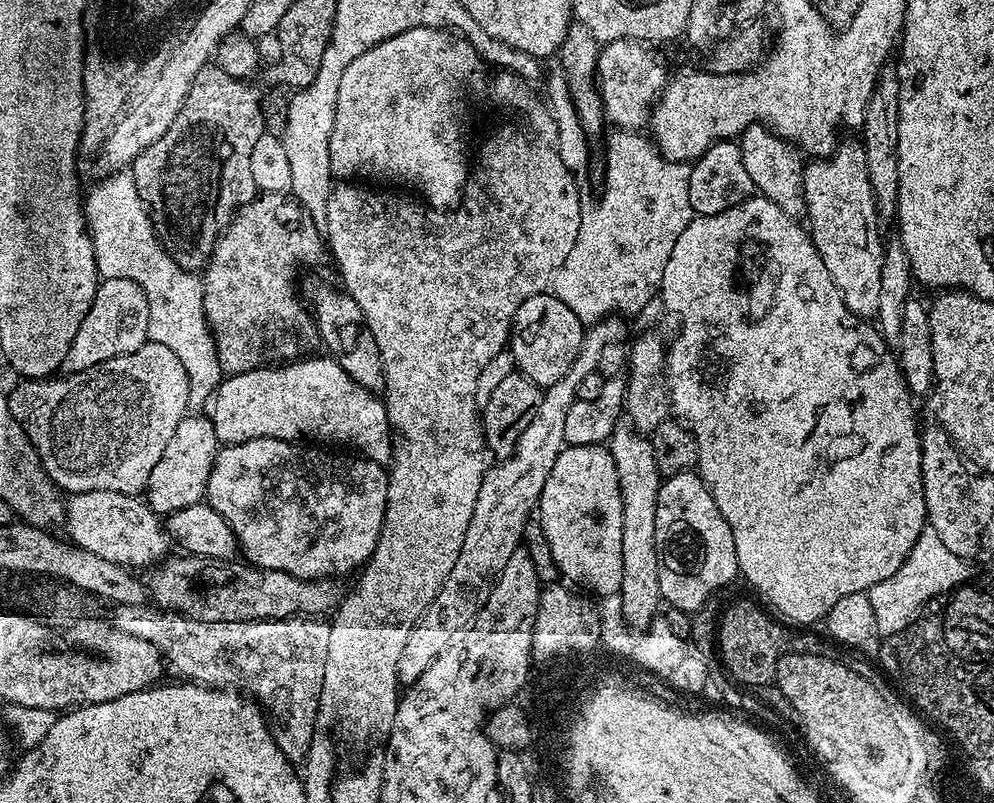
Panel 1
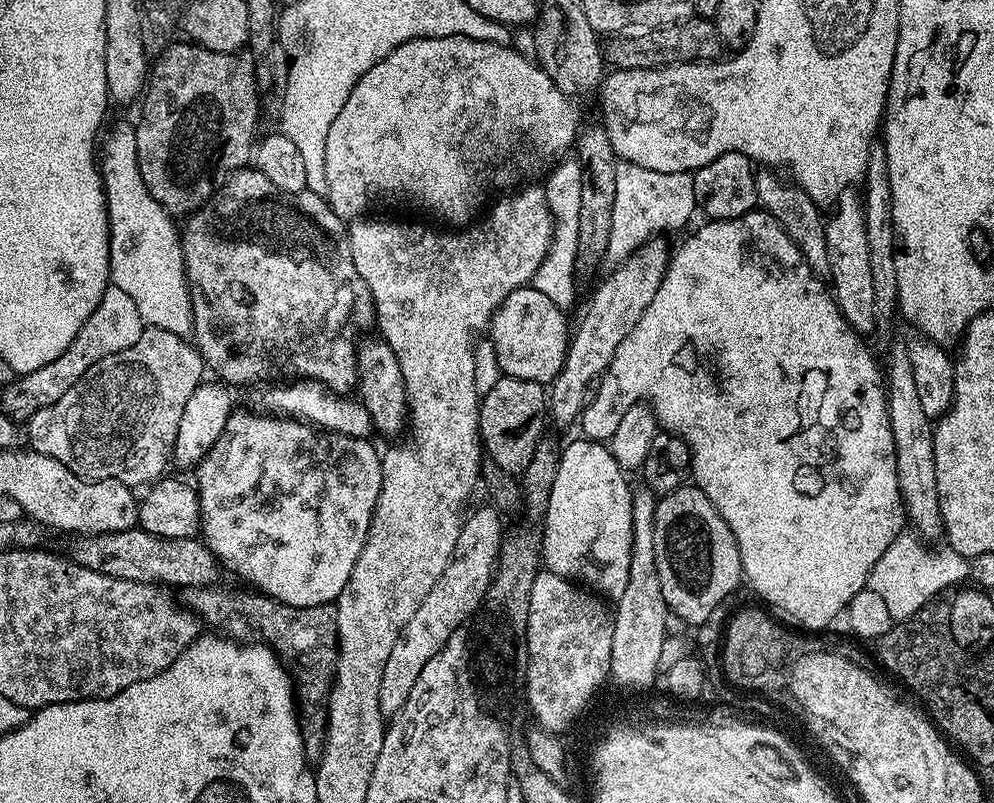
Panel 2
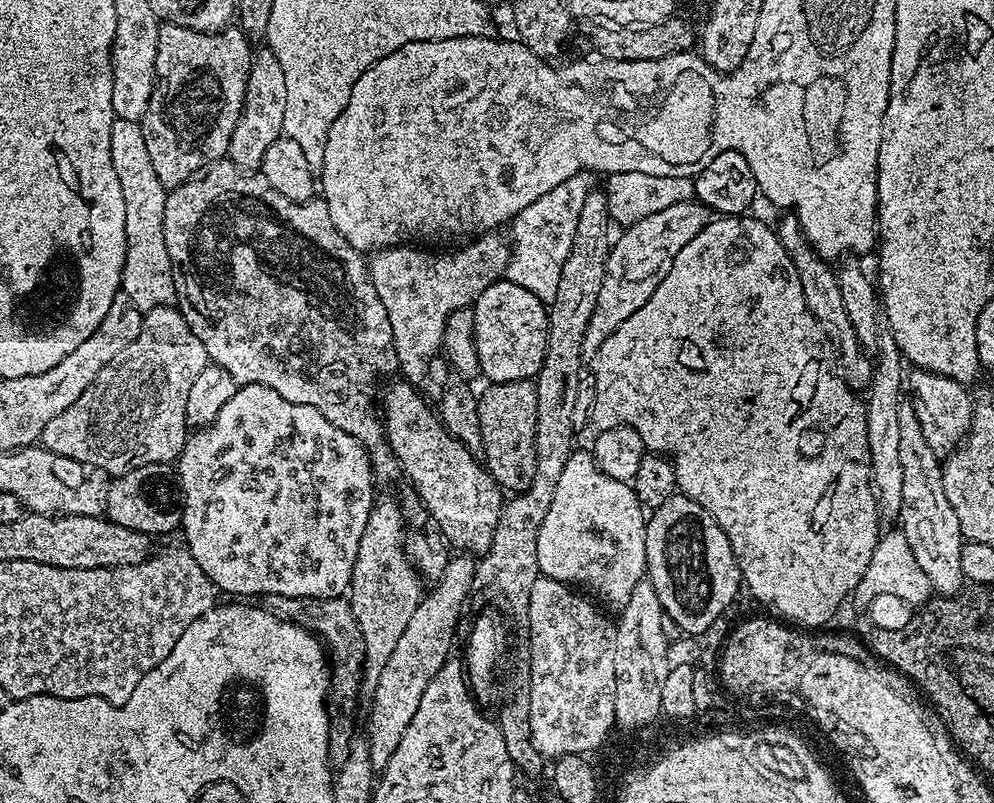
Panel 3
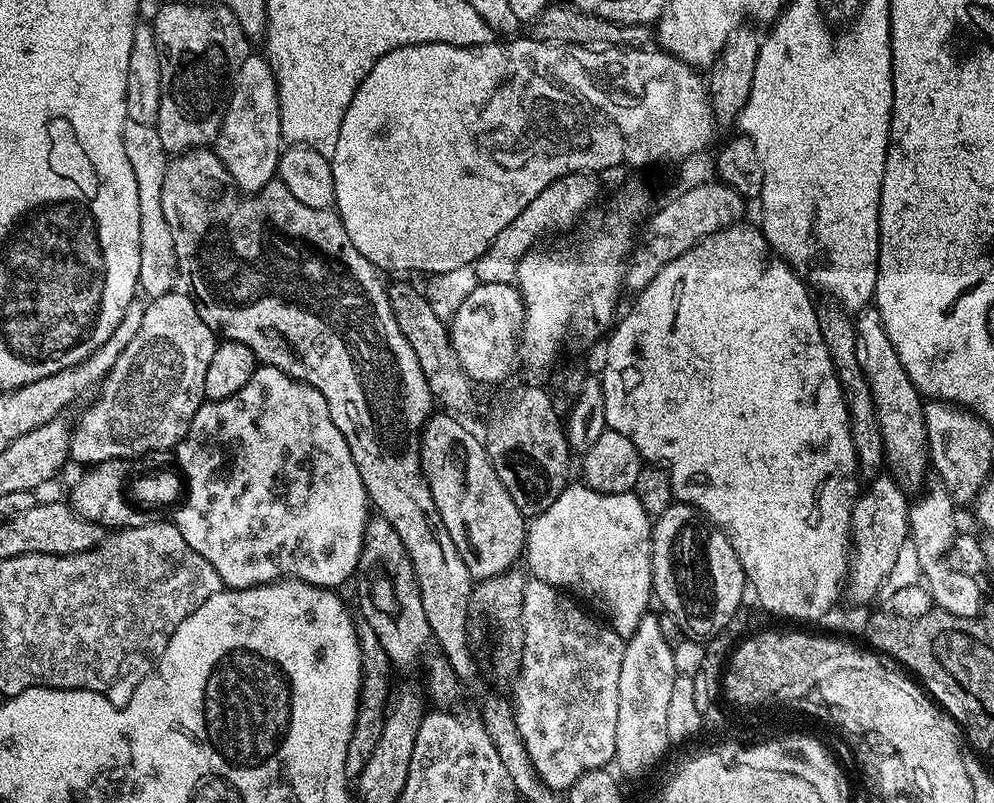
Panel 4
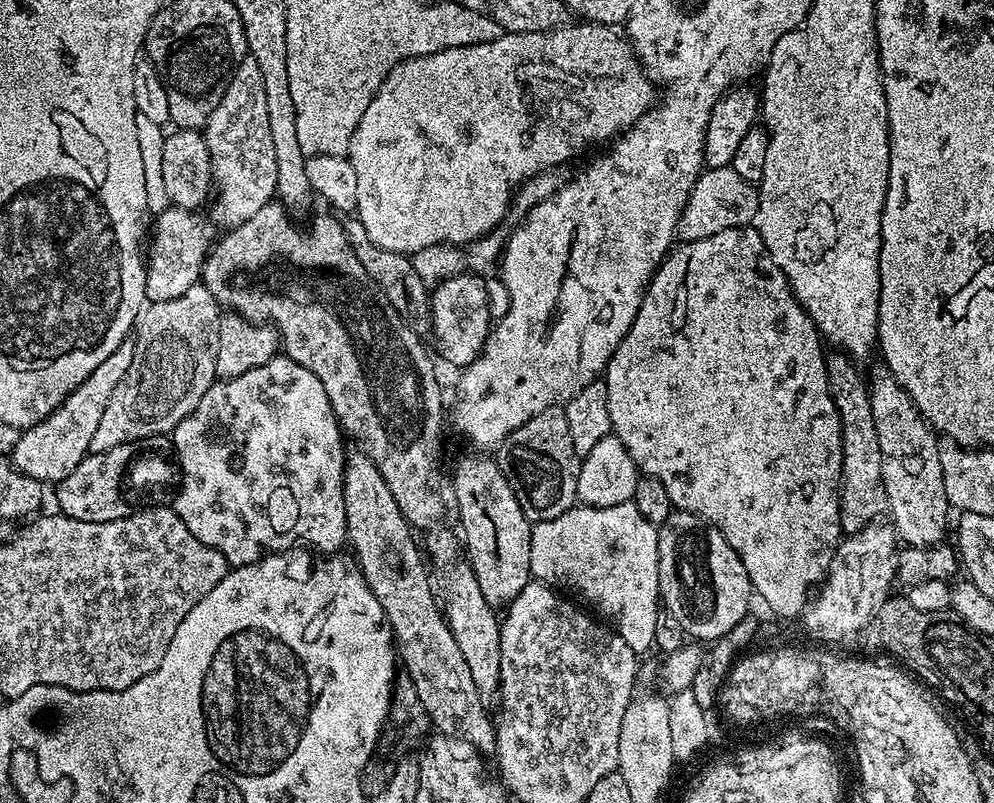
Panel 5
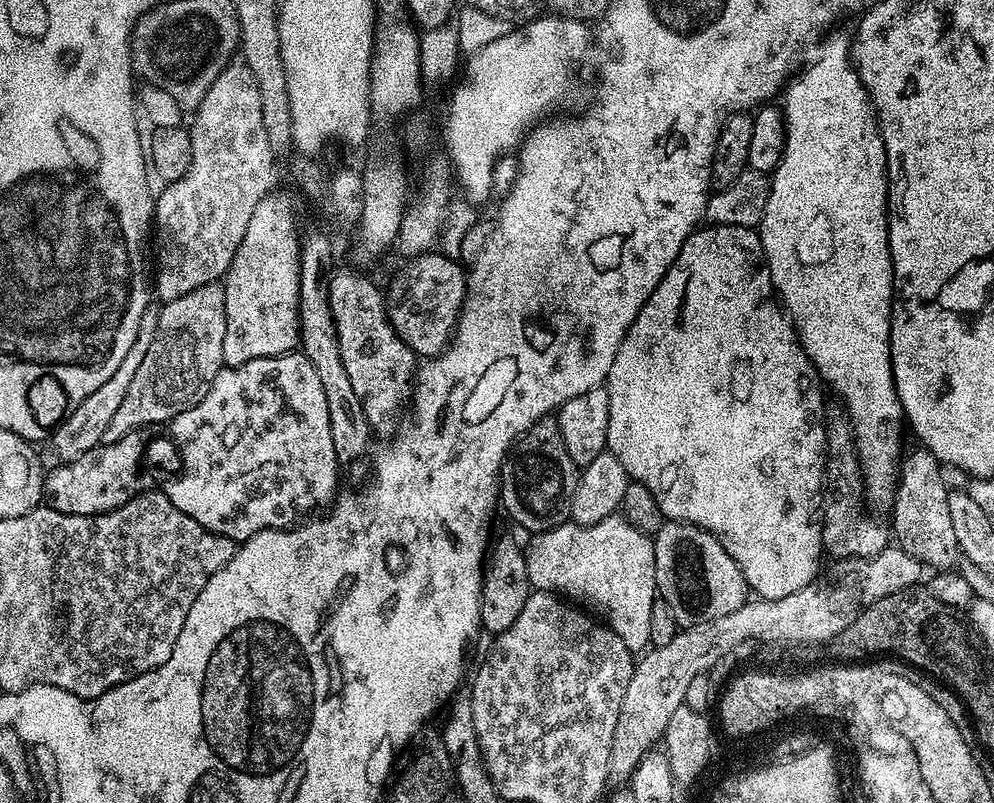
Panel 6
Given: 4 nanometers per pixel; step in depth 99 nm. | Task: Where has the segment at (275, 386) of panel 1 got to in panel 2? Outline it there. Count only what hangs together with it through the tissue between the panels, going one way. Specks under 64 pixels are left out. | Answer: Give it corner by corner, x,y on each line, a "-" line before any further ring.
300,378
295,382
280,382
275,386
265,388
268,389
261,394
261,406
259,405
265,413
286,416
293,420
313,421
325,432
337,432
343,436
364,438
373,431
370,414
366,414
366,410
360,404
359,399
349,398
347,395
338,392
331,392
325,384
320,384
317,380

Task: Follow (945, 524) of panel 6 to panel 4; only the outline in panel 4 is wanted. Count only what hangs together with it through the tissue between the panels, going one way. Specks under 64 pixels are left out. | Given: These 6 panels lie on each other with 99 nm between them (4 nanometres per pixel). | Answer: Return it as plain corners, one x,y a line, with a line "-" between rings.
876,307
861,308
855,313
854,323
858,342
858,366
862,366
862,374
866,374
866,382
872,387
887,471
900,483
901,488
911,490
918,487
923,482
924,475
929,475
930,472
923,420
924,402
918,389
910,382
910,374
902,370
902,362
898,362
898,354
894,354
894,342
890,342

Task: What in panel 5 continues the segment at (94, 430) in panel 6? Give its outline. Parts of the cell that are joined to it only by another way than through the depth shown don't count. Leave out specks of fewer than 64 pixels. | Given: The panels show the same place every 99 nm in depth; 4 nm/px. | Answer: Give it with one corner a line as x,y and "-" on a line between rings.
135,339
123,340
118,350
114,350
114,354
110,354
110,358
106,358
106,362
102,362
102,366
98,366
90,378
81,382
45,420
19,433
21,436
12,448
10,459
15,471
41,482
59,482
70,474
70,470
74,470
74,466
78,466
78,462
84,460
92,447
94,430
98,430
98,422
102,422
102,414
106,414
106,406
110,406
114,386
122,382
122,374
126,374
126,370
130,370
130,362
134,362
135,345

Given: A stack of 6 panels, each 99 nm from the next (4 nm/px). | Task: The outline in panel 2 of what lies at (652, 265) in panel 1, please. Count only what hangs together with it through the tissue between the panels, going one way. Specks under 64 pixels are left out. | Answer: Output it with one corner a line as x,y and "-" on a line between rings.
617,163
614,174
614,214
610,222
607,255
623,260
647,240
682,227
691,218
692,212
696,211
691,172
659,172
646,170
646,166
637,164

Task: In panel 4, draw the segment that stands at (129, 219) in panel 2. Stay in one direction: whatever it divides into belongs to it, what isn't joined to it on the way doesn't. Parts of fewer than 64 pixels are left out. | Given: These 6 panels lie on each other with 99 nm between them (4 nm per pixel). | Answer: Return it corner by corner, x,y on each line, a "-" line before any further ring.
129,122
125,124
124,145
126,146
126,158
130,158
130,166
134,170
134,178
138,182
138,214
140,215
138,288
143,295
145,292
145,297
155,298
171,292
177,287
178,261
172,245
172,235
166,226
166,214
162,214
162,198
160,197
164,170
168,166
169,157
164,151
160,135
151,123

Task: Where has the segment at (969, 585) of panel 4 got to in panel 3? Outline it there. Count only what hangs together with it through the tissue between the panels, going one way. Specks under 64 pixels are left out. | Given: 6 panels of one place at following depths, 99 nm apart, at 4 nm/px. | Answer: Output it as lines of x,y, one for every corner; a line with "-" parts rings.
901,402
898,406
898,421
899,459
902,461
902,510
898,524
906,534
906,542
910,542
910,550
914,550
918,566
922,566
926,578
930,578
933,593
937,597
955,597
966,584
960,553
966,541
960,534
954,506
950,506
942,486
942,460
930,450
922,434
921,423
914,414
914,406

